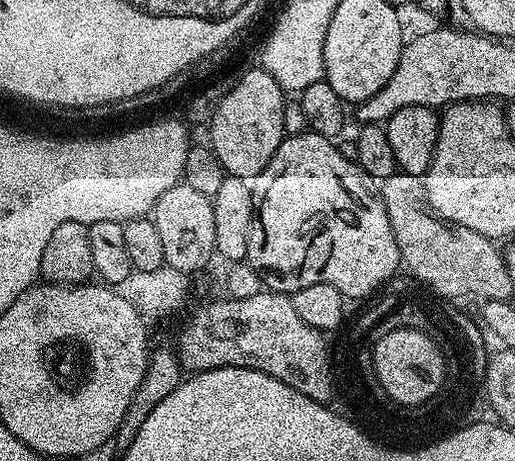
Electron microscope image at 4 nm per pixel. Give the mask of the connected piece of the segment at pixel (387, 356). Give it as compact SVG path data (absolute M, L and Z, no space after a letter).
M412 328L393 330L385 338L375 340L372 352L372 366L383 392L394 403L415 405L422 396L434 394L439 388L439 379L443 377L443 364L439 364L439 352L429 347Z

